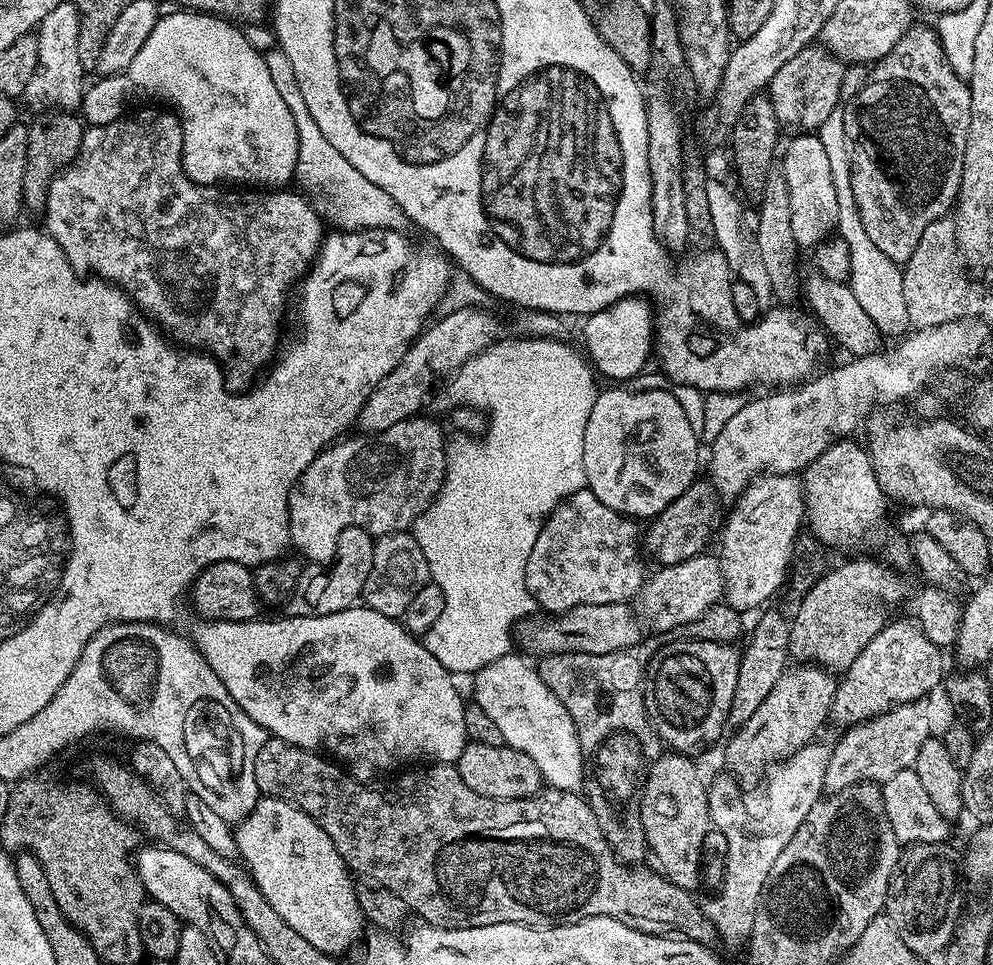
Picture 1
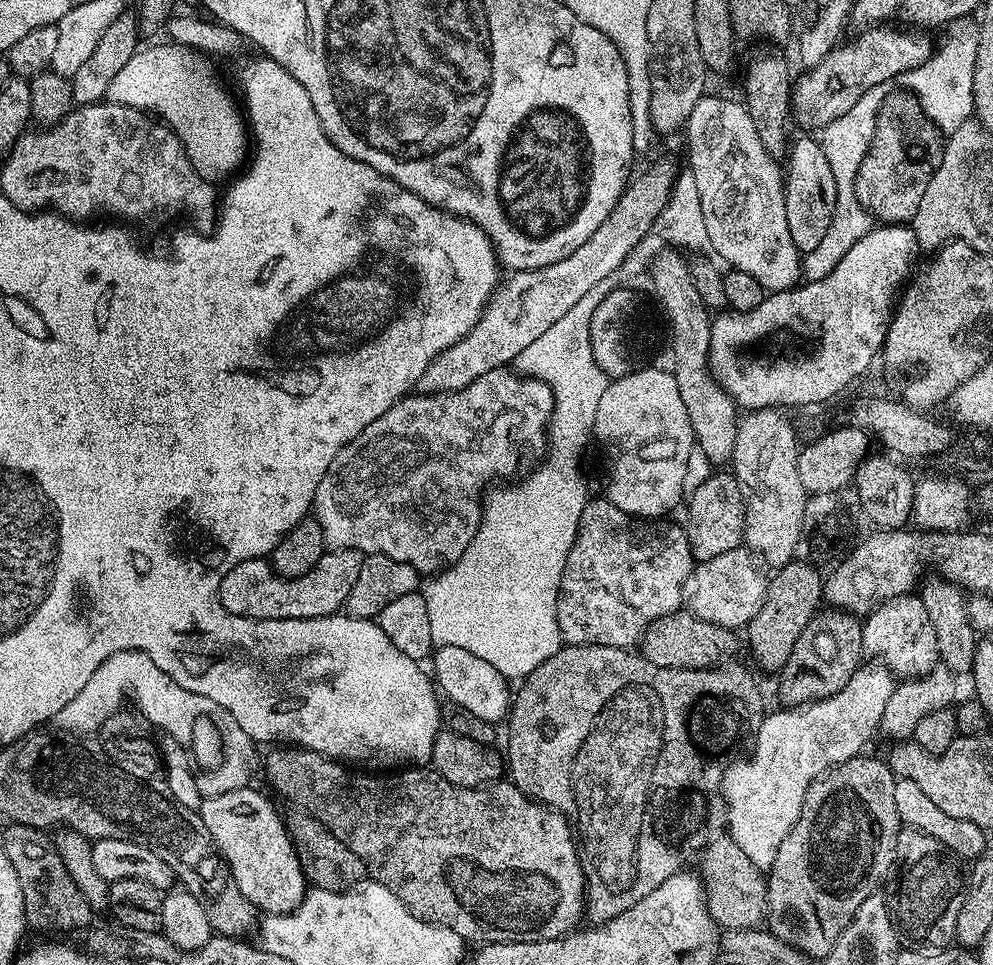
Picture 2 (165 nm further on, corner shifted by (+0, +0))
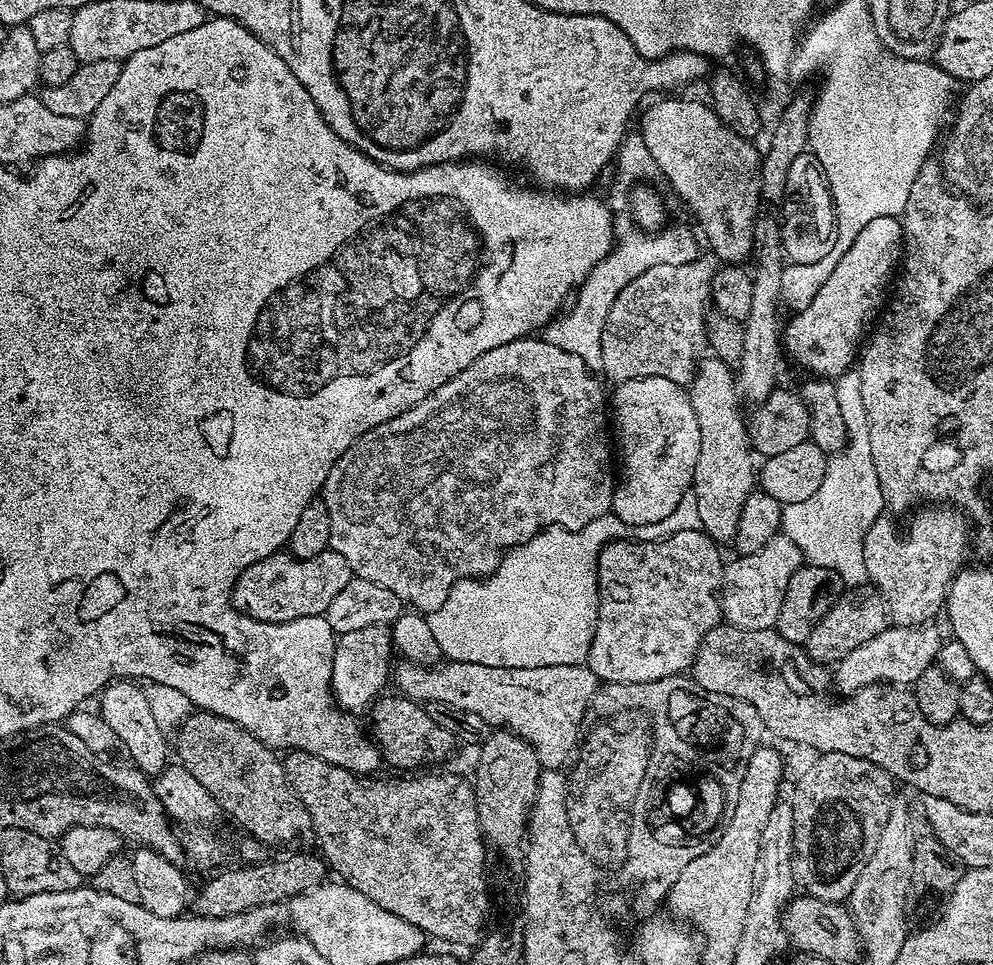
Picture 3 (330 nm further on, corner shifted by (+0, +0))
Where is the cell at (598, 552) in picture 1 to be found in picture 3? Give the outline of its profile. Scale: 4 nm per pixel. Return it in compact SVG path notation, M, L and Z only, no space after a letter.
M700 528L694 530L678 530L668 534L665 540L640 540L635 544L632 540L621 538L612 541L600 551L598 558L598 582L600 583L600 614L596 618L596 632L592 635L590 650L586 667L595 674L597 681L604 684L629 684L630 682L654 682L667 676L679 676L687 673L692 667L692 660L696 656L698 646L710 630L714 630L722 620L722 609L720 598L722 595L722 585L724 582L725 557L720 557L721 545L711 540L709 536Z

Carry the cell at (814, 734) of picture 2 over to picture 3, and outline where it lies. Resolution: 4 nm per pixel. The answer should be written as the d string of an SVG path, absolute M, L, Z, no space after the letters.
M917 626L914 628L885 627L870 642L862 642L858 650L850 650L846 658L835 665L837 693L851 694L871 684L889 686L912 686L927 668L937 663L940 655L942 635L936 626Z

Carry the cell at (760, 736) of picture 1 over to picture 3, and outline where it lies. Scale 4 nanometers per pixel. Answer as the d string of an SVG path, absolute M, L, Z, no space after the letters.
M871 586L848 588L841 591L827 614L816 623L814 630L810 630L806 651L816 664L835 666L850 654L850 650L858 650L862 642L870 642L870 638L884 631L885 627L886 609L880 593Z

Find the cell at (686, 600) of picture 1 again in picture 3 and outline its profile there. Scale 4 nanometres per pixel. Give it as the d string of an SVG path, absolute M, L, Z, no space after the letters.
M778 534L762 546L762 550L754 550L754 554L737 555L736 560L729 559L724 566L724 582L720 607L727 623L742 630L766 630L776 627L776 619L782 610L782 598L786 598L786 586L790 586L790 578L805 563L804 555L786 538Z

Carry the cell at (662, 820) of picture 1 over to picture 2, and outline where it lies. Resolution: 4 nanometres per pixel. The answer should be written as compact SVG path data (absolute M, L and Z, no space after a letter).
M727 834L713 840L699 860L698 875L704 882L704 901L717 925L724 930L760 928L765 923L768 910L765 873L756 868L754 862L746 858L746 854L742 854L740 847Z

